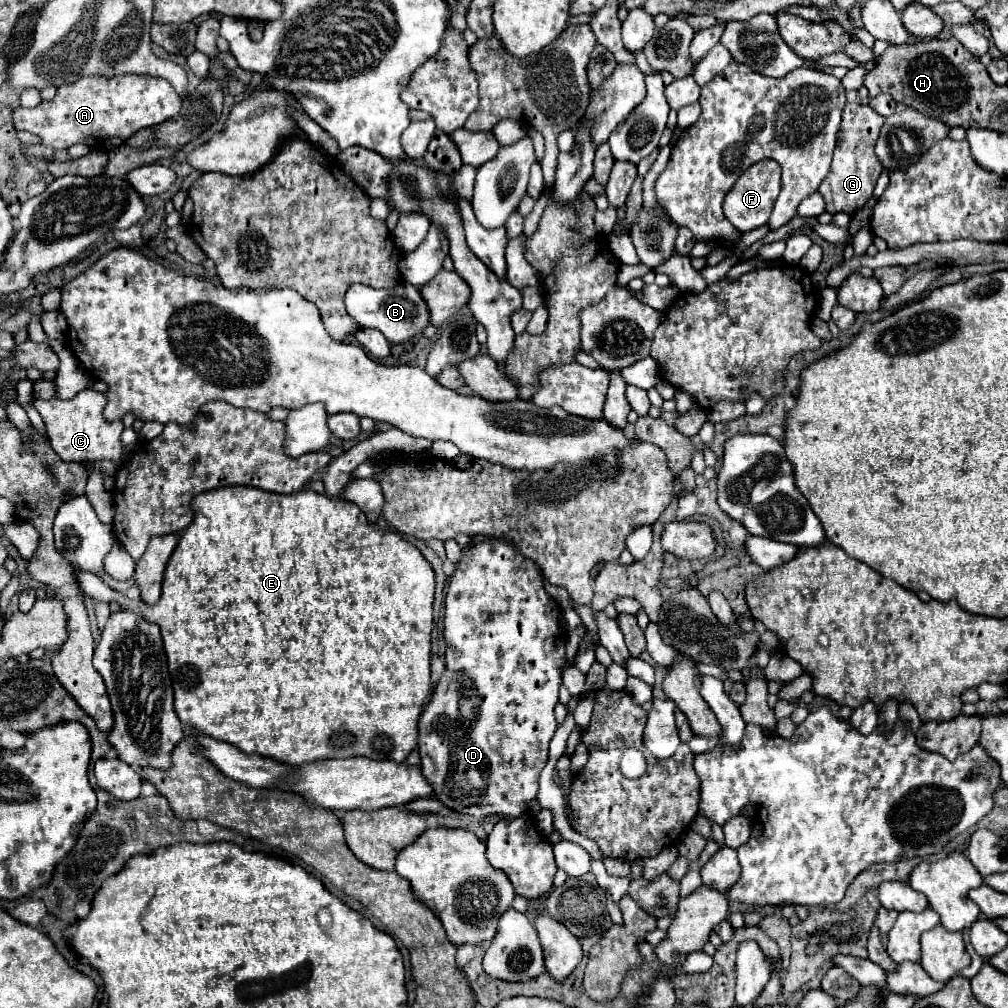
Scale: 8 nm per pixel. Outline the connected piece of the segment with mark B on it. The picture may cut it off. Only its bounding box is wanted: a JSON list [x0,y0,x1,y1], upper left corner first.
[345,282,431,344]

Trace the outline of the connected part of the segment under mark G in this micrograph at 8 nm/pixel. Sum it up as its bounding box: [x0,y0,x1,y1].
[817,104,885,216]

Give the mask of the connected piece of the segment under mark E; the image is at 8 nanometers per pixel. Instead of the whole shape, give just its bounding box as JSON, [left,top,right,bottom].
[75,486,435,766]

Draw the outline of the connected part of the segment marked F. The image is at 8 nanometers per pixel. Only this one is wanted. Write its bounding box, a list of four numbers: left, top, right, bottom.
[723,160,781,232]

